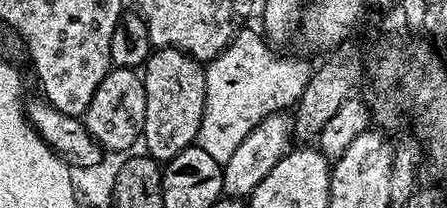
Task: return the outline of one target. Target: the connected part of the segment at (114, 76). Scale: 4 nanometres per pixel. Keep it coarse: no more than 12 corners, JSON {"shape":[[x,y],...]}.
{"shape":[[108,70],[81,121],[104,151],[142,139],[140,71]]}

